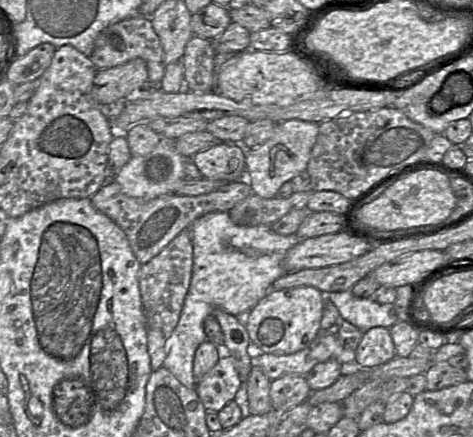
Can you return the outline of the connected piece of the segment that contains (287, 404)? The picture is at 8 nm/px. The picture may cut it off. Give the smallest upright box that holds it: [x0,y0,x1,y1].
[271,375,311,412]

